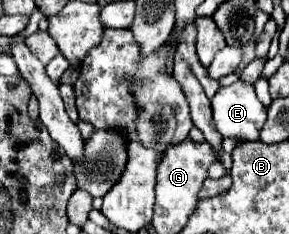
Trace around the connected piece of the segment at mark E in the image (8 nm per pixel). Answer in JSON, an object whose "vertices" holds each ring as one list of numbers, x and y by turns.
{"vertices":[[242,81,216,91,212,97,212,115,222,137,238,137,242,141,258,141,266,121,266,109,258,101,254,87]]}

